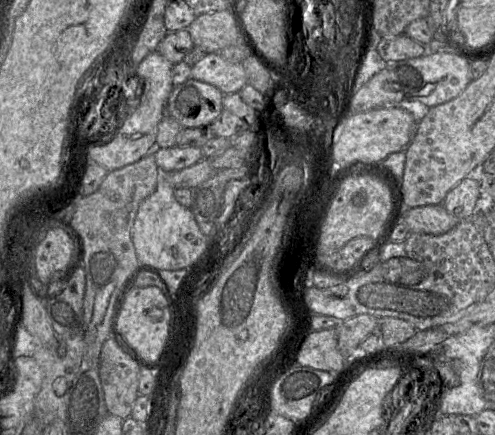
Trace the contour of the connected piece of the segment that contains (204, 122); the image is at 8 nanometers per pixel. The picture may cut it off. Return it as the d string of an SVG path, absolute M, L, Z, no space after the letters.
M189 78L171 91L168 112L183 128L208 126L220 115L223 96L217 87Z

